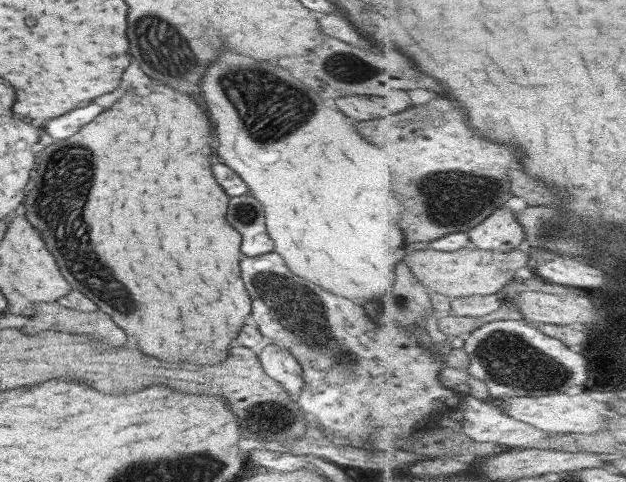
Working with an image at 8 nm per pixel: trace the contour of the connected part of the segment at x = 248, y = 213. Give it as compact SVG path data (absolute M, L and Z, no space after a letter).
M245 193L229 199L227 223L241 235L241 253L255 257L273 252L264 224L263 206Z

